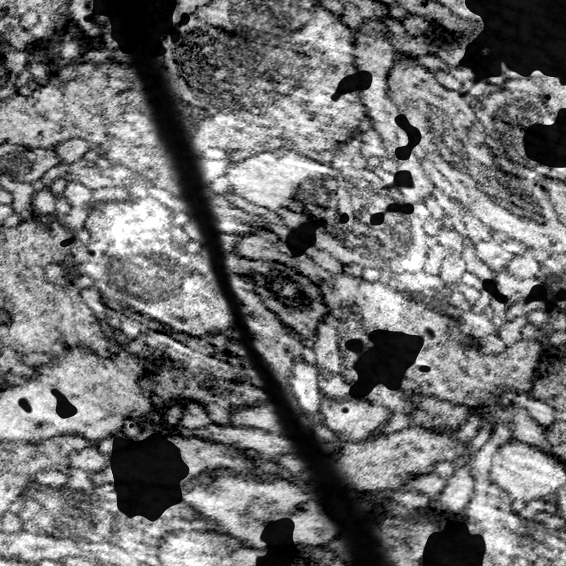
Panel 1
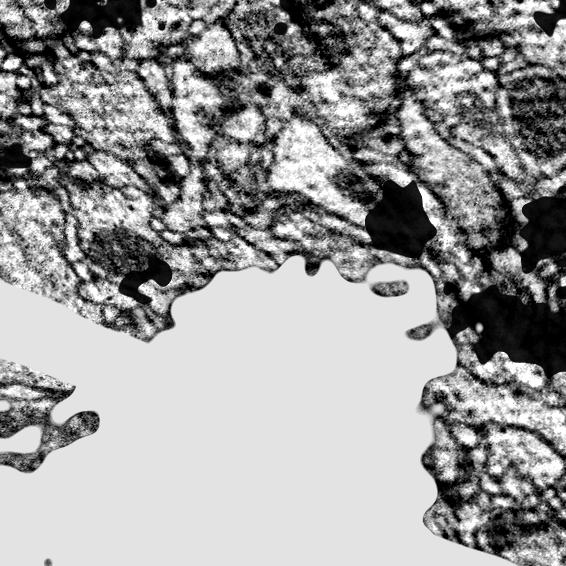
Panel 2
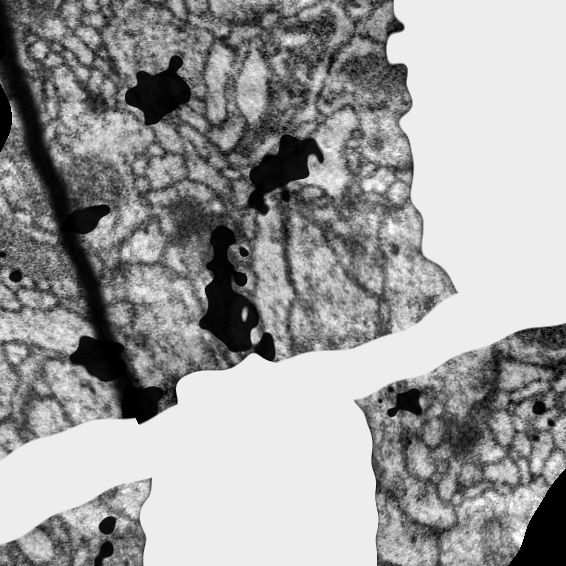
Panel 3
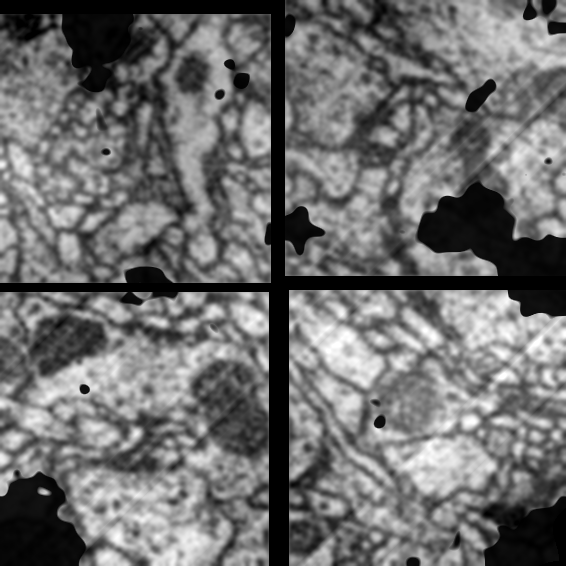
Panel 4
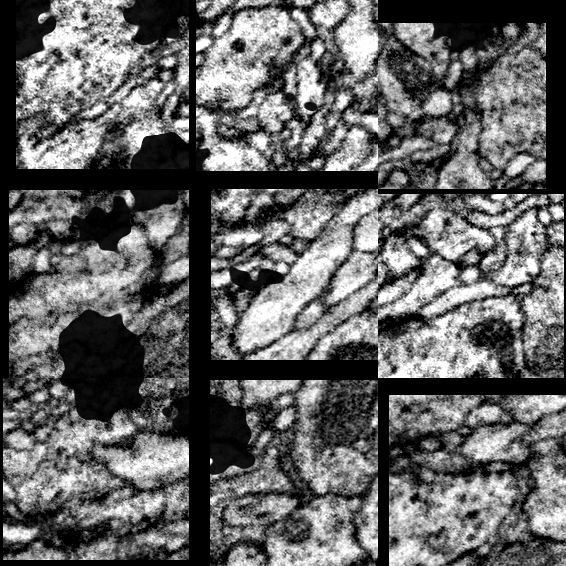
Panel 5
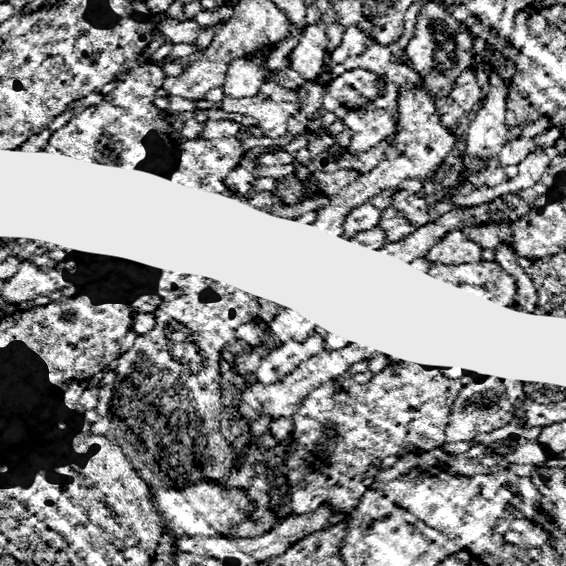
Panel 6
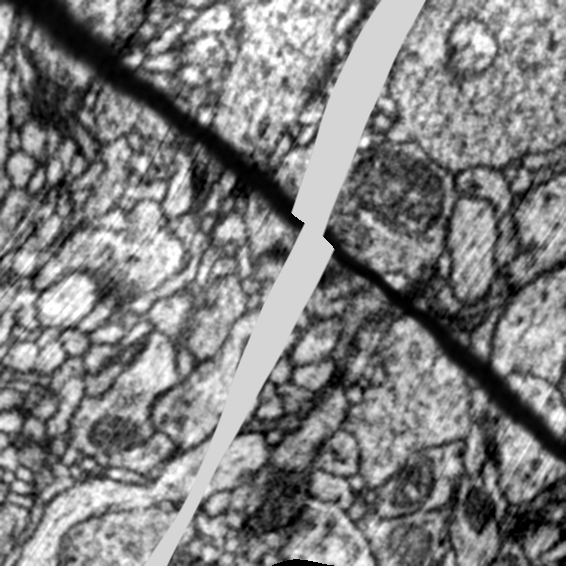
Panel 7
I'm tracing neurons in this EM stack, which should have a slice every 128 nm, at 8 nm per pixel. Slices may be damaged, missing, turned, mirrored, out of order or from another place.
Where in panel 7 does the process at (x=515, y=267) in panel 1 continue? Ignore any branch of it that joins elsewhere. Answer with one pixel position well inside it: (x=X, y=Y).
(x=165, y=40)

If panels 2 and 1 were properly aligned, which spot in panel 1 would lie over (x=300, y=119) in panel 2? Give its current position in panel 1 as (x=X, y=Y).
(x=262, y=142)

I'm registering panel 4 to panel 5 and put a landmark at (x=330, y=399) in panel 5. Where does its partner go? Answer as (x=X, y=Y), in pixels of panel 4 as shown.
(x=241, y=405)

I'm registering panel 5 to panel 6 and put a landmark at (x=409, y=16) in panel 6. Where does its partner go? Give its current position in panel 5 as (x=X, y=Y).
(x=383, y=64)

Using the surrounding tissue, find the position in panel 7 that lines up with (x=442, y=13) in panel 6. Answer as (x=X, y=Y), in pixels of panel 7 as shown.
(x=36, y=435)

